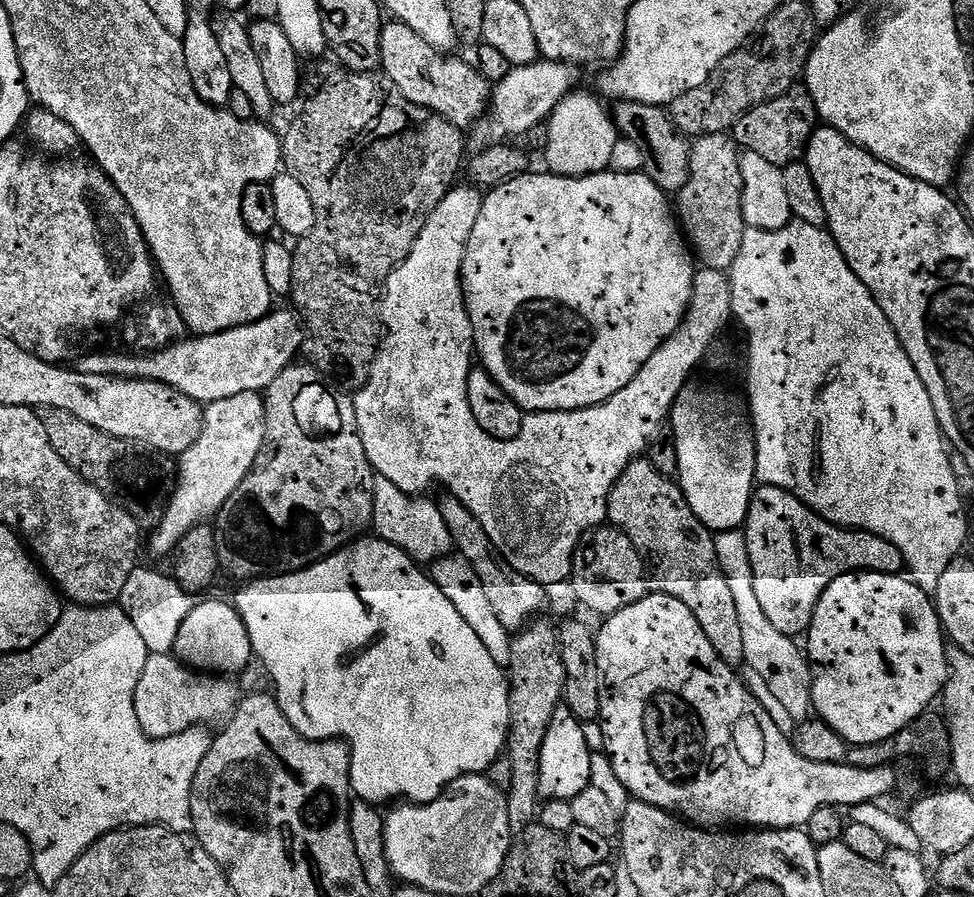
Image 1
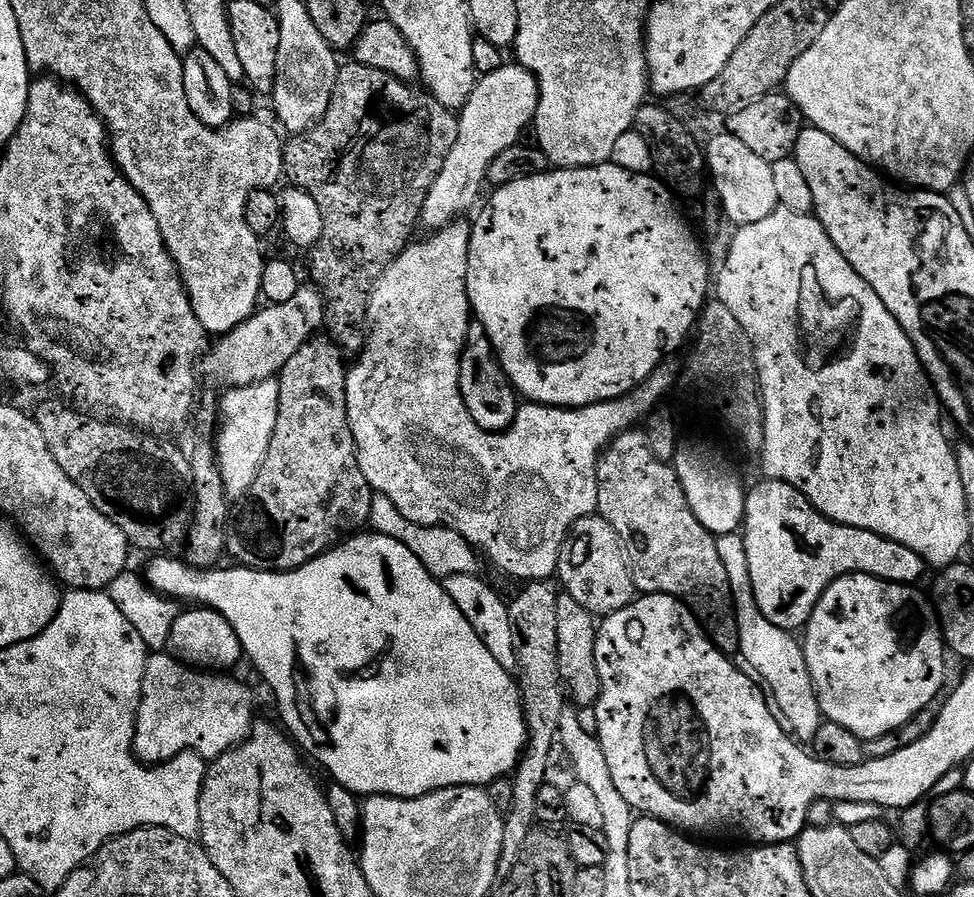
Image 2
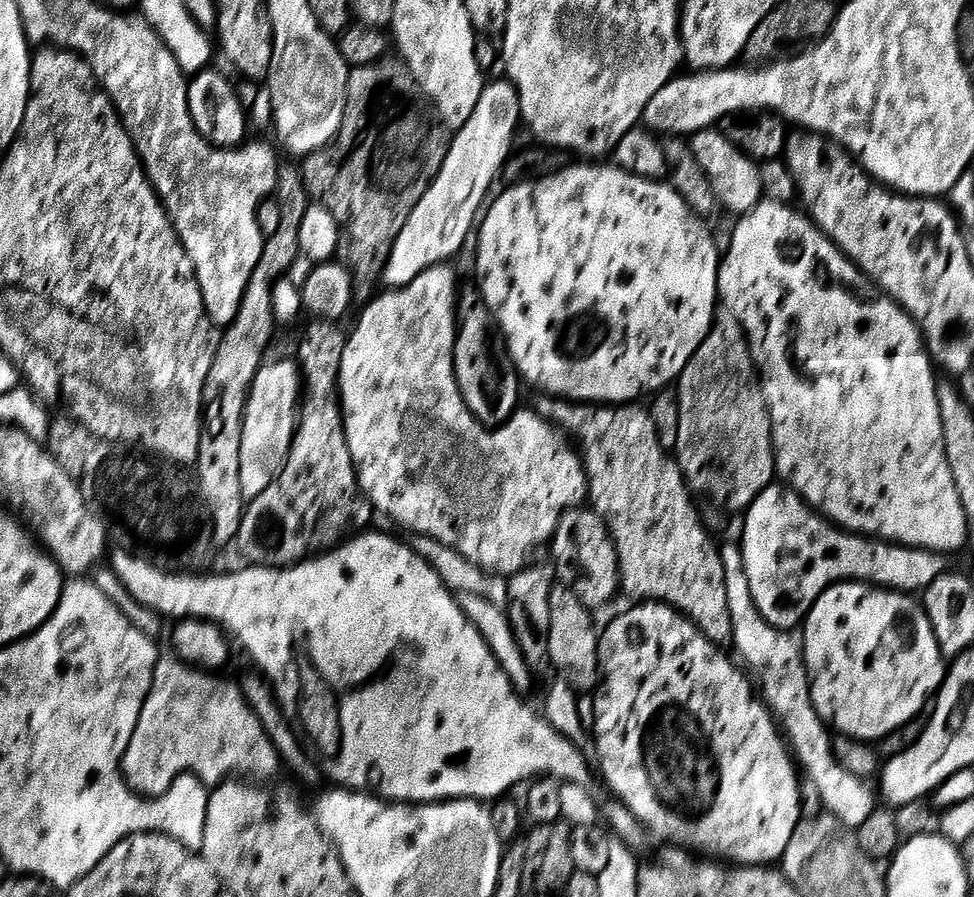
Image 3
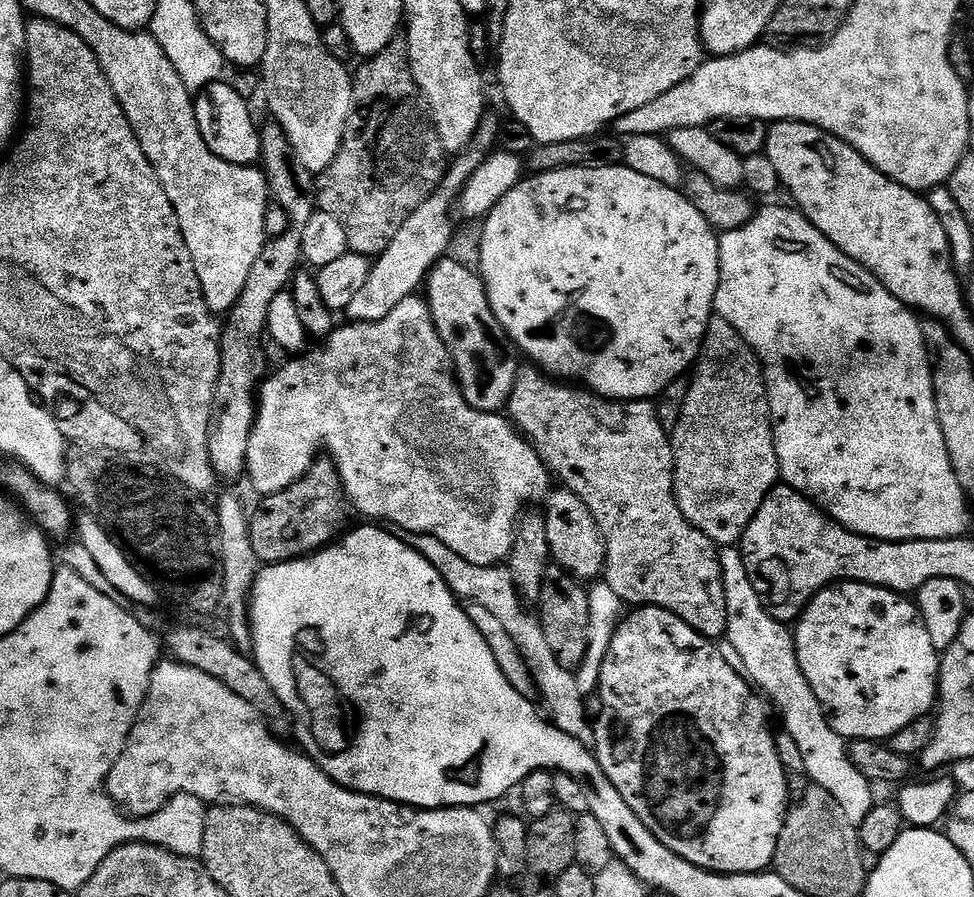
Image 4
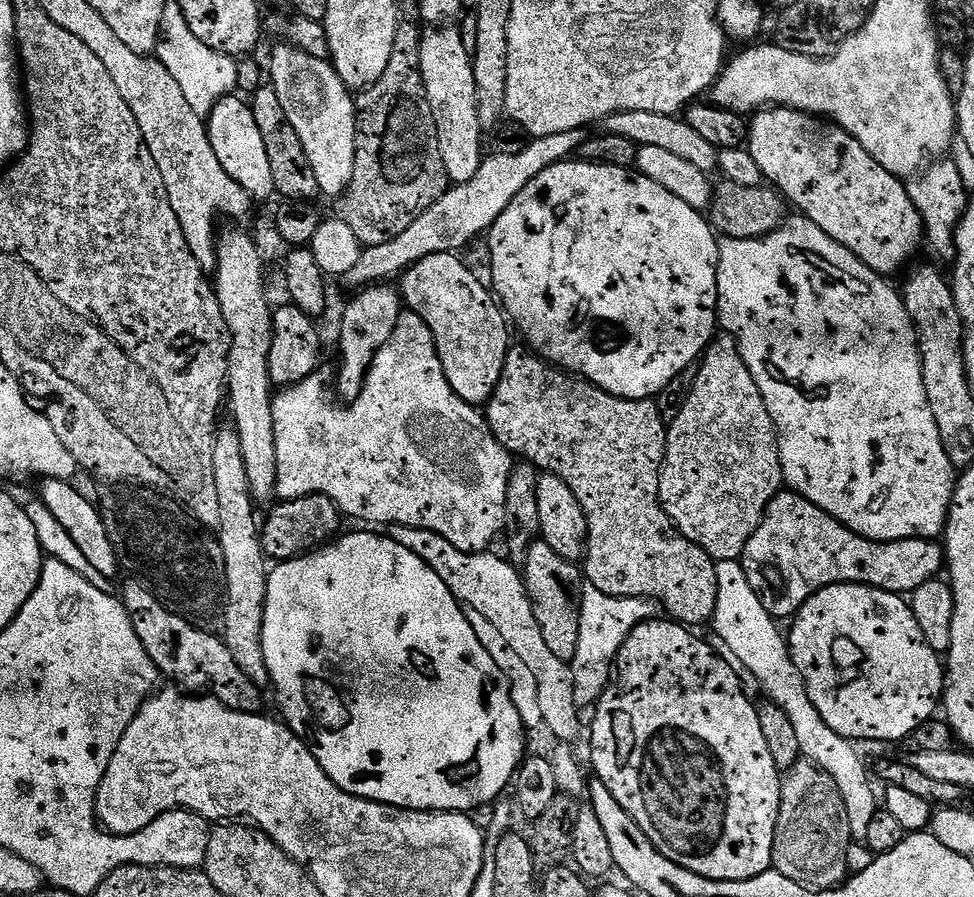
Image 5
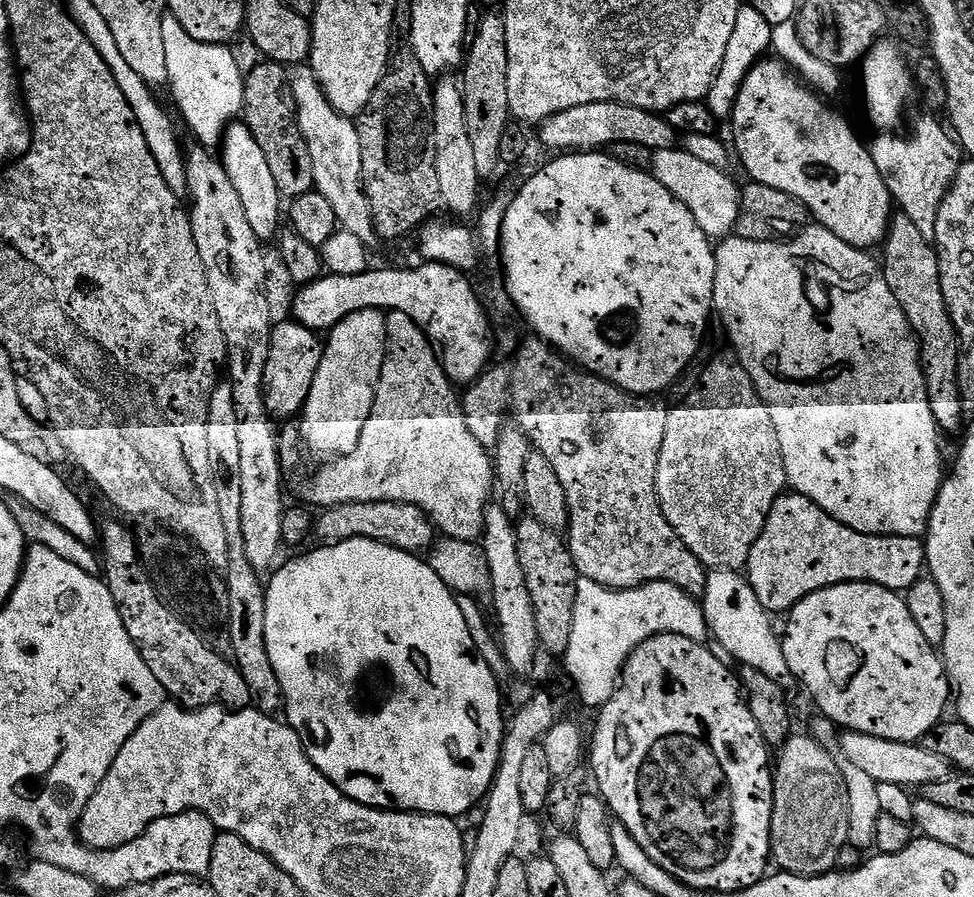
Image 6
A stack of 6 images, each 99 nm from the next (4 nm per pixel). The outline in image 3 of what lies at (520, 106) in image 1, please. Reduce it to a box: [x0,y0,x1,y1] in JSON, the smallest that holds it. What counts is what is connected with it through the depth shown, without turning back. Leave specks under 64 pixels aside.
[382,78,521,289]

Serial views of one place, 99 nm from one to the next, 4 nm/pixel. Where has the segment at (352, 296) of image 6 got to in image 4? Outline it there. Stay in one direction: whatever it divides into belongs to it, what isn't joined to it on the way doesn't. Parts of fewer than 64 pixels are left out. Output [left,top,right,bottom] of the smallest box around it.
[427,258,522,413]

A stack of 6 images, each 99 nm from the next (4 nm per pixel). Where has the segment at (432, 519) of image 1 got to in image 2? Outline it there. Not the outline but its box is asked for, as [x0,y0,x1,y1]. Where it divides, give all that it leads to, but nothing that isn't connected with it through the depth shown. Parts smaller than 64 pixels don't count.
[368,495,481,582]

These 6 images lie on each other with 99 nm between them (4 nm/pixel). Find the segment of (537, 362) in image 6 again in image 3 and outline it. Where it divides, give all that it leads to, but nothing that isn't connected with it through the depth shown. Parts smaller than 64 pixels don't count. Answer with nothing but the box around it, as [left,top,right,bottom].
[534,394,734,646]

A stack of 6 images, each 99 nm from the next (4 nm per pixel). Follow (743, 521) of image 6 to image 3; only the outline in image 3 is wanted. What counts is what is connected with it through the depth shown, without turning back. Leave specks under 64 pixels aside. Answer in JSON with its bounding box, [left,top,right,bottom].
[674,307,777,509]

